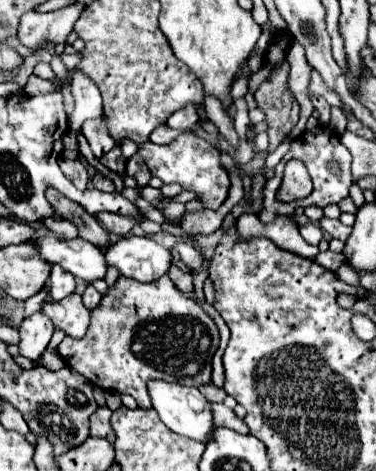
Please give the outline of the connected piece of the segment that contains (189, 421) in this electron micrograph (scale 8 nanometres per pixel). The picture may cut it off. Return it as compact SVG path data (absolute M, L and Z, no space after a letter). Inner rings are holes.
M154 379L154 381L148 383L148 395L150 395L152 407L156 409L156 413L164 421L164 425L168 425L174 433L186 435L186 437L202 441L202 443L210 441L210 435L212 435L212 429L214 429L210 403L204 399L204 395L196 387L186 387L186 385L166 383L166 381Z

